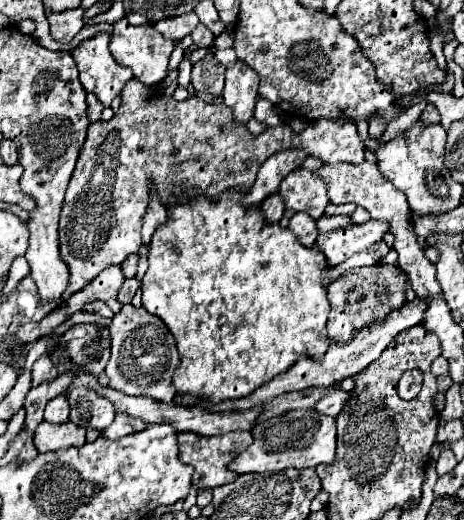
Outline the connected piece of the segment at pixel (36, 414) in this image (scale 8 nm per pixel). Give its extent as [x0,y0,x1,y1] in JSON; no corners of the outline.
[24,367,80,431]

